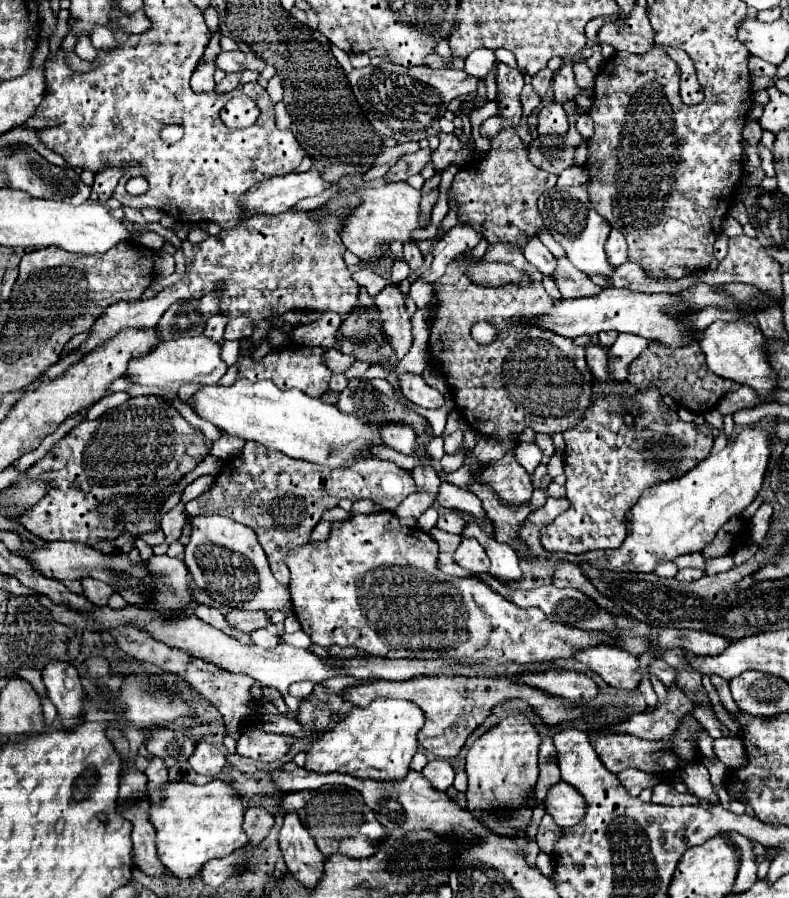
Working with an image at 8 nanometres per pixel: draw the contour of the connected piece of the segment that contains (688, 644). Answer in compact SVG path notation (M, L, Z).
M659 629L659 649L681 647L693 655L719 655L731 641L705 631L693 629Z

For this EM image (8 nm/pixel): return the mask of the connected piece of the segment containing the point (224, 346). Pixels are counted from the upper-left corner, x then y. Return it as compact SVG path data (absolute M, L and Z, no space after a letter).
M221 341L221 359L231 367L239 357L239 341Z

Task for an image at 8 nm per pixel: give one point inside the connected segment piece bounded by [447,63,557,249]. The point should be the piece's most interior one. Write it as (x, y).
(500, 199)

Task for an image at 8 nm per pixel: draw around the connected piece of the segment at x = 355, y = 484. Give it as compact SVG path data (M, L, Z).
M245 443L243 453L227 461L209 491L185 505L185 511L195 515L227 515L251 527L267 555L275 579L283 585L289 583L289 569L285 555L297 545L311 541L311 531L319 523L325 509L337 507L339 499L371 499L385 509L395 509L401 501L415 493L417 485L407 469L375 457L357 459L349 467L331 469L325 465L291 459L279 451L261 447L259 443Z

